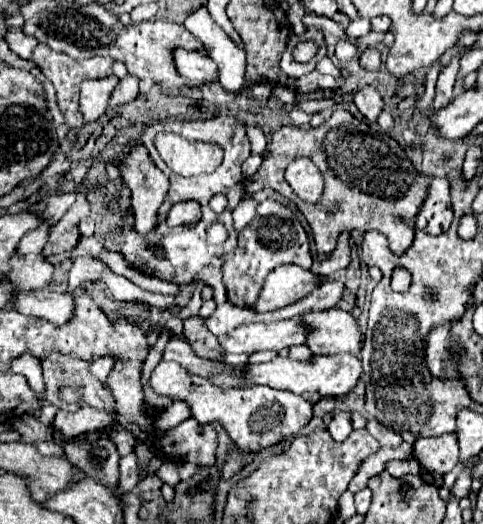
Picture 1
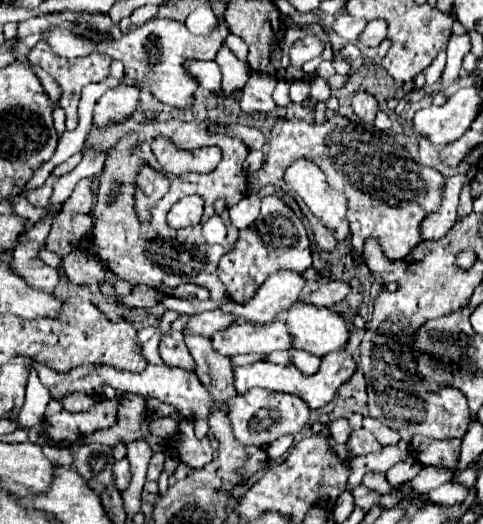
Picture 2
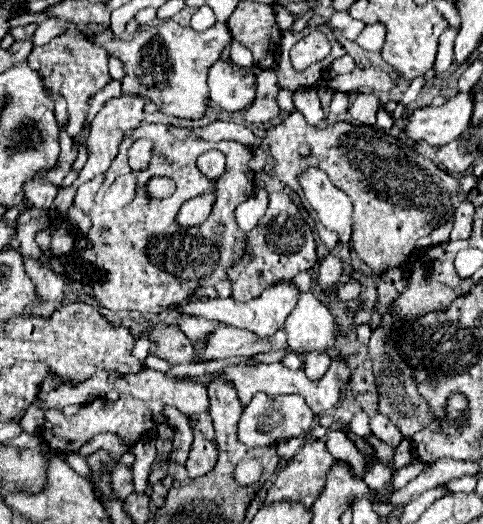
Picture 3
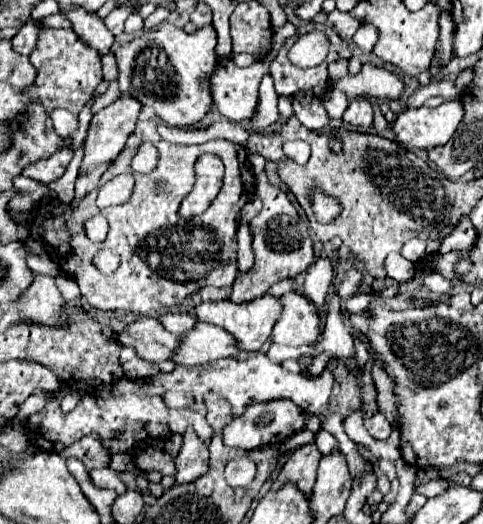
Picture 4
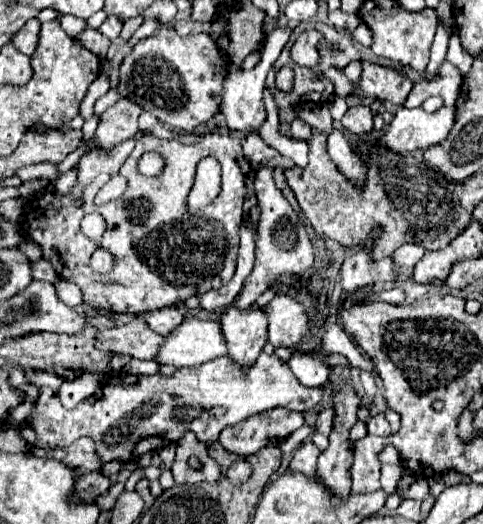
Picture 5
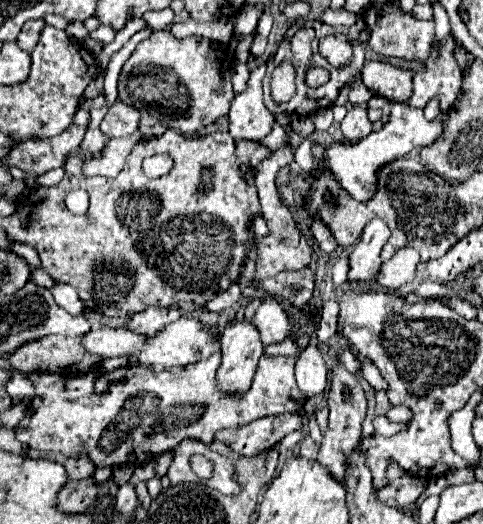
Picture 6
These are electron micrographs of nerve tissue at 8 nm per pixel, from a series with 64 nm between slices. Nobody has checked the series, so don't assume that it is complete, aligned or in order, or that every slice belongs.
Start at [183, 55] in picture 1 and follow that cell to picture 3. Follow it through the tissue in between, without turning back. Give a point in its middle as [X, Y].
[232, 91]

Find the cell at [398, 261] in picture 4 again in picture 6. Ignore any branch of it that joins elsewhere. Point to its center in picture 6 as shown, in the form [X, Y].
[364, 263]

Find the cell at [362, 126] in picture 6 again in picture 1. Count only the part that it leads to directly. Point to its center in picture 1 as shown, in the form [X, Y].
[370, 103]

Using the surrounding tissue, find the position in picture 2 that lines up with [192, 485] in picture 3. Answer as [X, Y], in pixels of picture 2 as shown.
[185, 484]

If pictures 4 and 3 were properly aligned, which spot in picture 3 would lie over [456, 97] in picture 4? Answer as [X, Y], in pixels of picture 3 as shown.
[459, 96]

